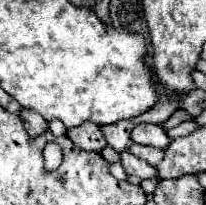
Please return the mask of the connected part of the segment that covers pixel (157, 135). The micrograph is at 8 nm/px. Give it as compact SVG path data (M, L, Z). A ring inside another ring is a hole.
M139 123L131 129L131 141L139 145L151 145L157 149L165 149L171 143L167 133L159 125L147 125L147 123Z

